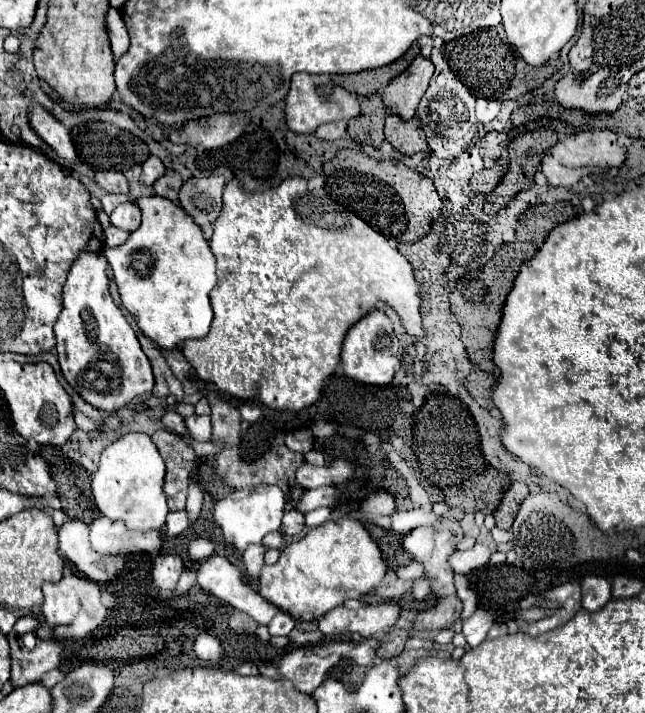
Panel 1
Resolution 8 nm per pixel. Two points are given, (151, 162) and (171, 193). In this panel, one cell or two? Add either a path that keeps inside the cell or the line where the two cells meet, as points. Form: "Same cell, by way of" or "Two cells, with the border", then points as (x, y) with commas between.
Two cells, with the border (153, 186), (154, 183), (158, 179), (160, 179), (160, 177), (163, 177), (166, 174), (167, 169)

